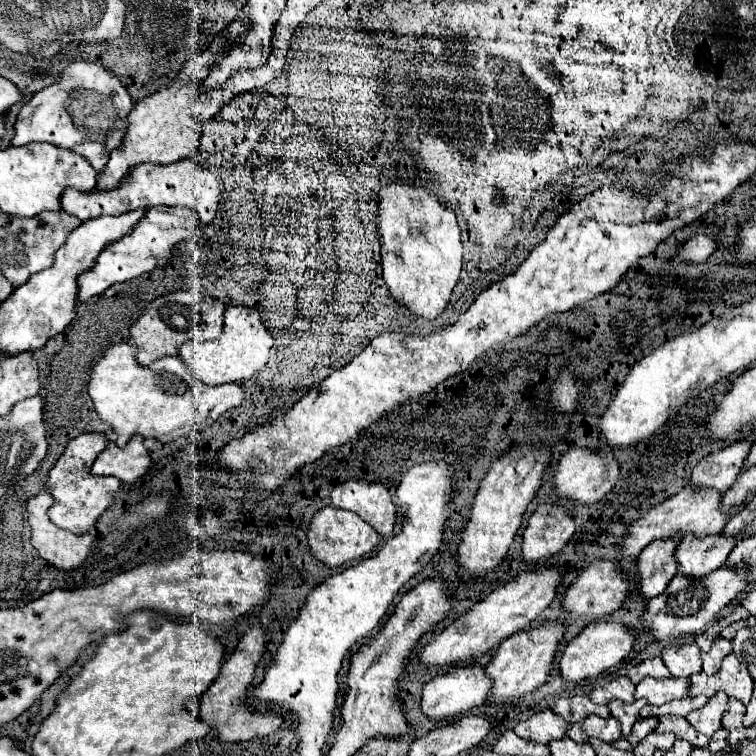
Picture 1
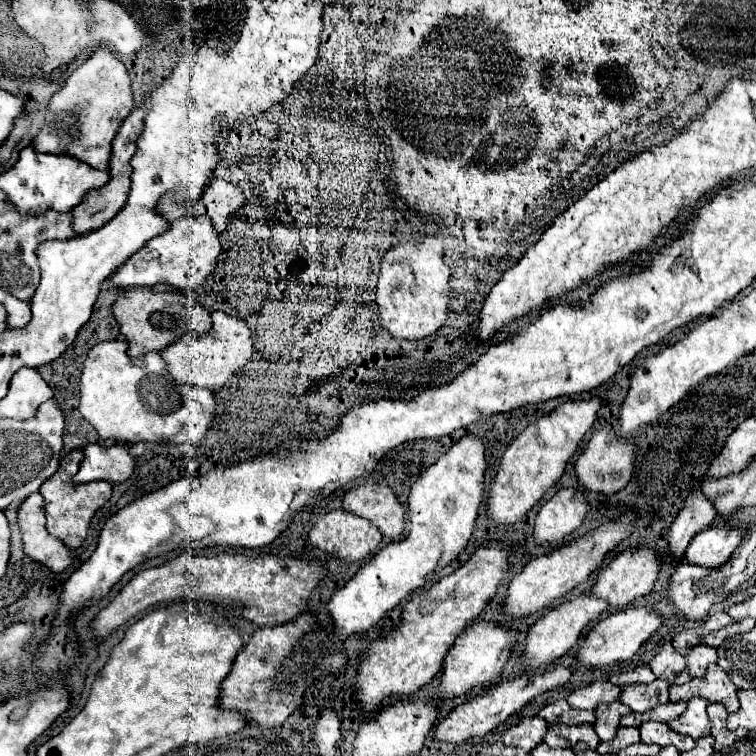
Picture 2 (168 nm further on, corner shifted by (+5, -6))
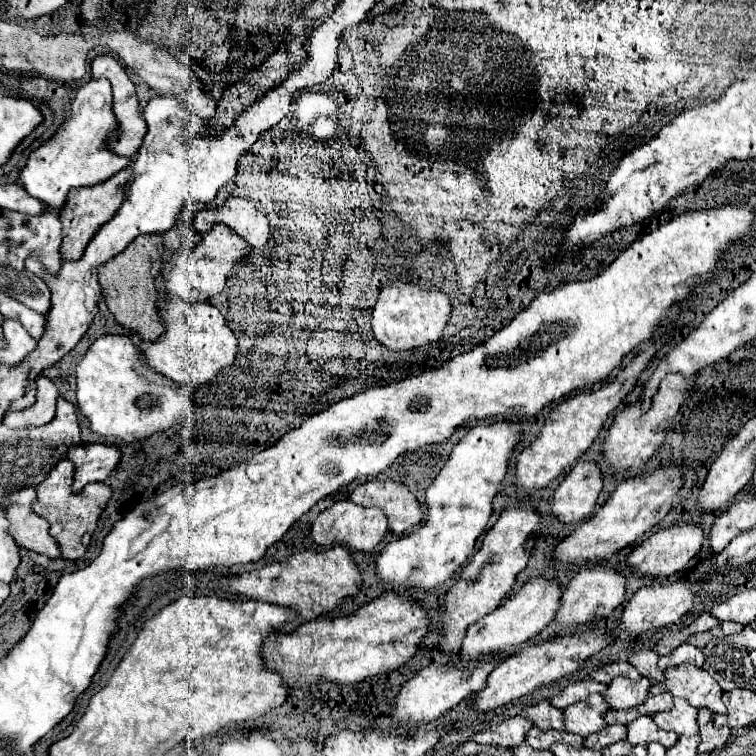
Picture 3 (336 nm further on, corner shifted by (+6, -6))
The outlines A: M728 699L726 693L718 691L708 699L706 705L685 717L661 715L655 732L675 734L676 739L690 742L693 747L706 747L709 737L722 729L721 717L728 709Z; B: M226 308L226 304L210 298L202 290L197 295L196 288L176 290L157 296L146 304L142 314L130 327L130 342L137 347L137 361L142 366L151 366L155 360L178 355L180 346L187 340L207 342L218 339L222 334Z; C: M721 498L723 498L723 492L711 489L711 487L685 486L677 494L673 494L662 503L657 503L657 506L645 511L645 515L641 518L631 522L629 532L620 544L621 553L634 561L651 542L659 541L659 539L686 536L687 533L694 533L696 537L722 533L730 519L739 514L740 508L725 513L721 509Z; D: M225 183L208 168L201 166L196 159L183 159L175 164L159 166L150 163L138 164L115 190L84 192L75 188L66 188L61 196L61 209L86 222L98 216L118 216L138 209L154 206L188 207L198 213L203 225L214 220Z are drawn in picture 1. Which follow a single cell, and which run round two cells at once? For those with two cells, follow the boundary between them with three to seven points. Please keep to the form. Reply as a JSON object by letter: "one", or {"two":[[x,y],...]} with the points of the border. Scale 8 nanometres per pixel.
{"A":{"two":[[685,717],[697,731],[704,733],[708,737]]},"B":"one","C":"one","D":"one"}

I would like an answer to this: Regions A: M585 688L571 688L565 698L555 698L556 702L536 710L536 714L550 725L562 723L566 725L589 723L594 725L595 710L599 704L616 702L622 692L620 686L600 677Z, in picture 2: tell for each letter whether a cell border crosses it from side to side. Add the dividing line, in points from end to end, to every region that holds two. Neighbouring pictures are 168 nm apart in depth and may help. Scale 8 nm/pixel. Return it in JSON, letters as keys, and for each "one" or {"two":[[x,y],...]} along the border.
{"A":{"two":[[565,698],[573,707],[594,711]]}}

